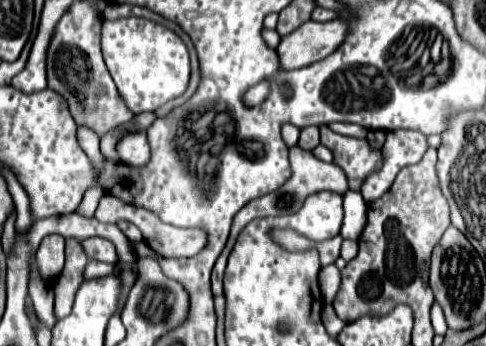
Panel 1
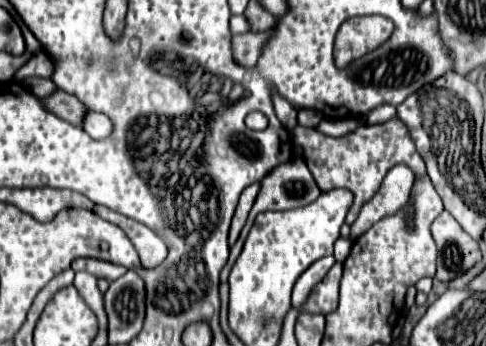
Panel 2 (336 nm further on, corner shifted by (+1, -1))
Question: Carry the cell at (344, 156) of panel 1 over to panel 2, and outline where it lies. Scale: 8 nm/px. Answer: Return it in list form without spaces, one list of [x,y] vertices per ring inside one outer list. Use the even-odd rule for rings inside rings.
[[[397,117],[379,125],[361,125],[343,137],[327,137],[311,127],[297,125],[293,129],[293,141],[303,147],[305,163],[309,165],[309,171],[313,173],[321,191],[331,191],[337,187],[353,191],[355,201],[347,213],[347,225],[353,225],[361,207],[377,193],[383,177],[393,165],[405,163],[415,173],[415,177],[425,175],[425,163],[421,161],[421,155],[415,151],[409,131],[405,129],[405,125],[401,125],[401,119]]]

